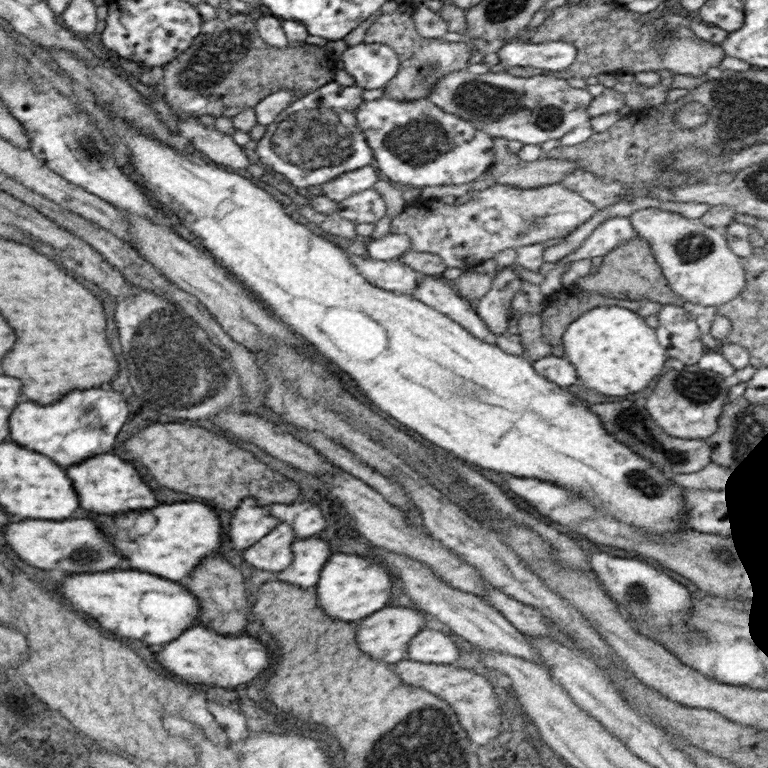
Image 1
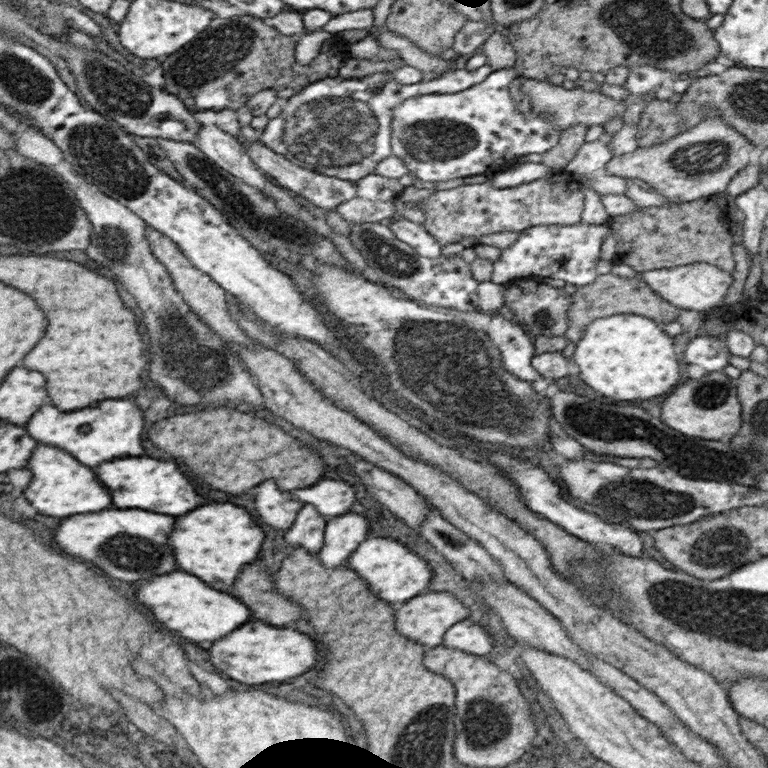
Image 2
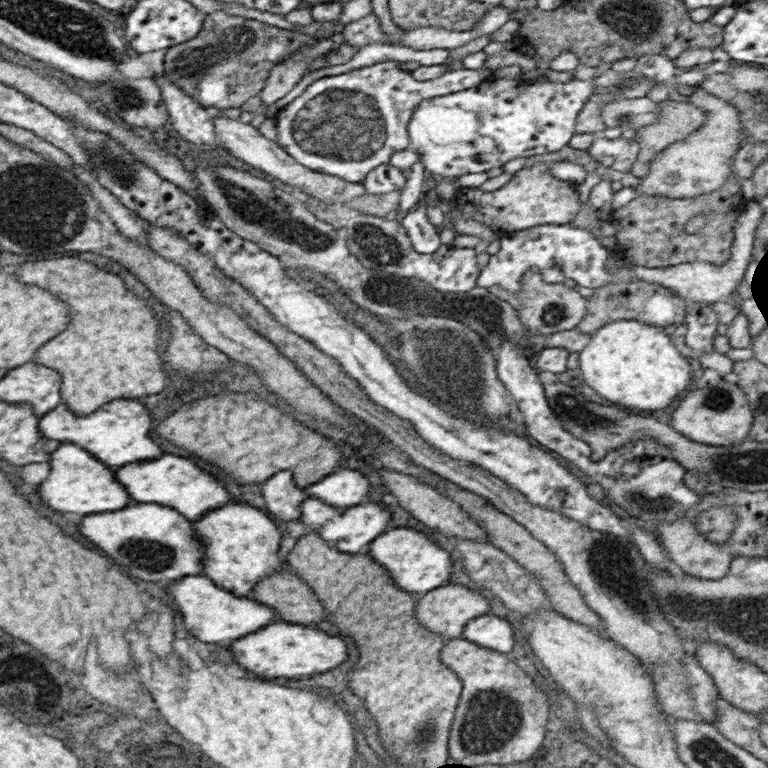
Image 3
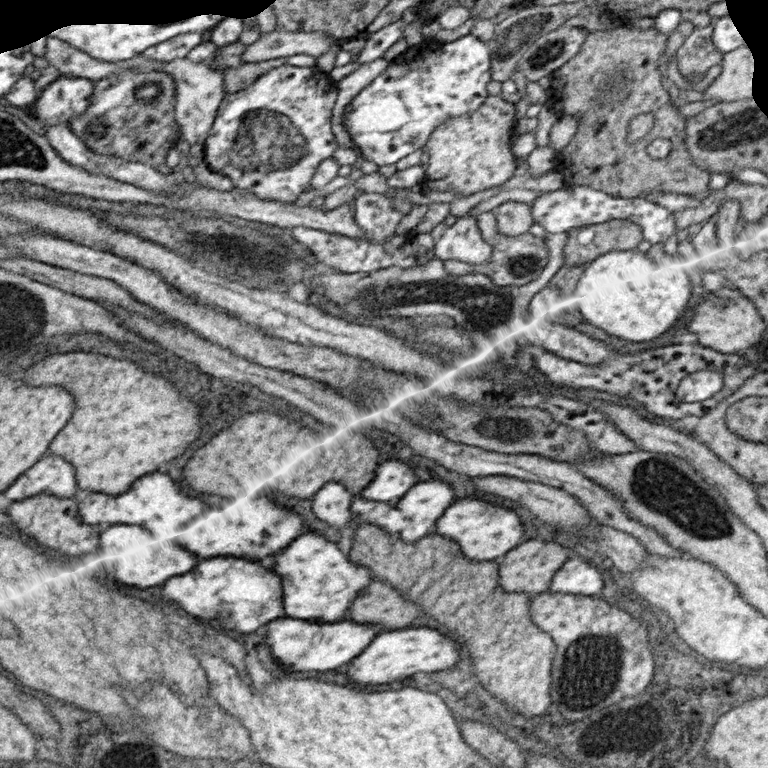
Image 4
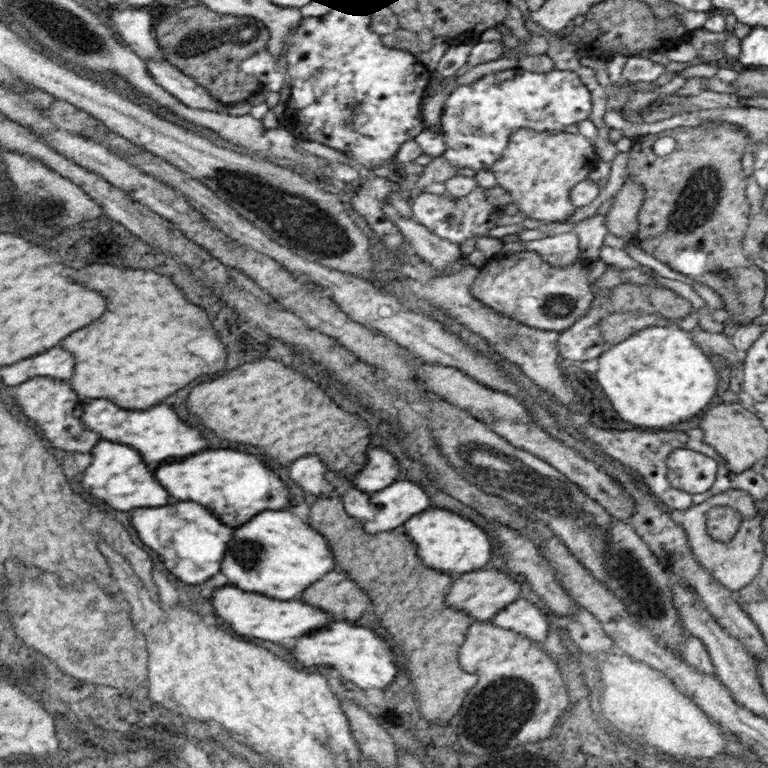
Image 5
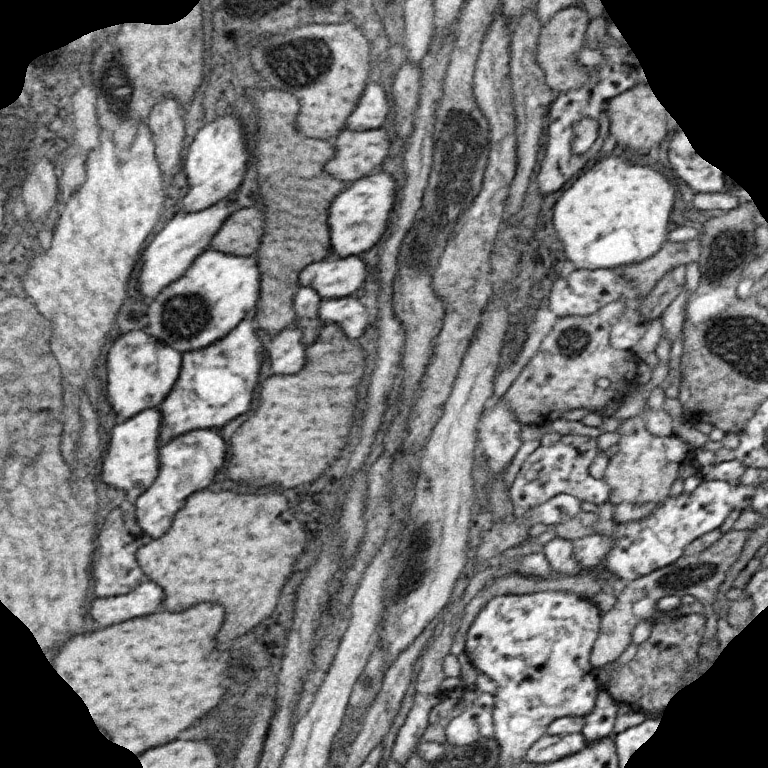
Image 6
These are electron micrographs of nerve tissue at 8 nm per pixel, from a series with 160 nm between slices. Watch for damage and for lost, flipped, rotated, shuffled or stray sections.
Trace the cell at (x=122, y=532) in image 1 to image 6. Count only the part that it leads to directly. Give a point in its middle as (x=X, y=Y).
(x=198, y=308)

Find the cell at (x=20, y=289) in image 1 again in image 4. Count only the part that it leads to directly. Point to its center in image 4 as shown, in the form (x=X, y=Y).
(x=109, y=455)

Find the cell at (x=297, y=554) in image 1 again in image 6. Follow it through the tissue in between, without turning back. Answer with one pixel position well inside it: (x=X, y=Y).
(x=338, y=278)

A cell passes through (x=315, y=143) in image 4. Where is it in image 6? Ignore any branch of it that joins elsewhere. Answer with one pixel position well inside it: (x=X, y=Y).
(x=536, y=648)

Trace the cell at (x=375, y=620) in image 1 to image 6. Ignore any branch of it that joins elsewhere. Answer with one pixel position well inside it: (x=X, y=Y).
(x=358, y=153)

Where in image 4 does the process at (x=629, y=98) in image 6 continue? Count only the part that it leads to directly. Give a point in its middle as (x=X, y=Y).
(x=730, y=323)

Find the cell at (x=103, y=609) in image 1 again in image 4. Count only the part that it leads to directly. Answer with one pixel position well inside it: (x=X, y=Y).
(x=300, y=647)

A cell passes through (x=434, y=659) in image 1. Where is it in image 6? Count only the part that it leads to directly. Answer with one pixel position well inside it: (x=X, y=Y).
(x=370, y=111)

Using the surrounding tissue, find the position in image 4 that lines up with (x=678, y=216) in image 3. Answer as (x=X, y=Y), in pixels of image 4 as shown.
(x=613, y=141)

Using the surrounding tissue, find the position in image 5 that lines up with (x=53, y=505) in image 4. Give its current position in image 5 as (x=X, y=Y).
(x=38, y=404)

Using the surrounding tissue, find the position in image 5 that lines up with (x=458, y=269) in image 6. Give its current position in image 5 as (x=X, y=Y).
(x=513, y=432)

